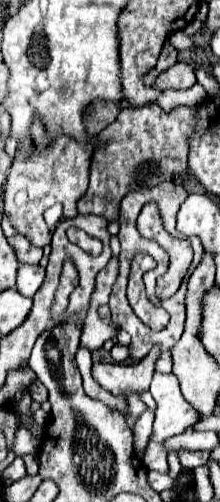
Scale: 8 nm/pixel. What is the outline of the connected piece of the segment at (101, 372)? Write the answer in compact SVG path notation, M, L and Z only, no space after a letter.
M154 348L144 360L132 366L122 364L94 364L92 378L104 389L115 395L126 395L131 392L148 390L154 374L154 360L158 358L160 350Z

